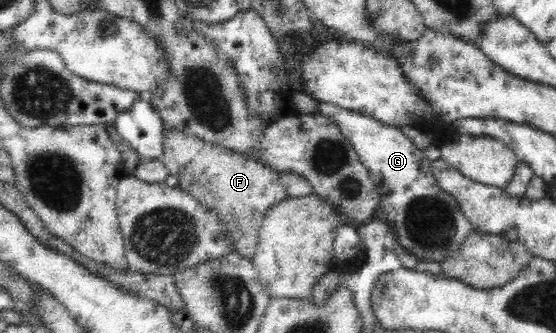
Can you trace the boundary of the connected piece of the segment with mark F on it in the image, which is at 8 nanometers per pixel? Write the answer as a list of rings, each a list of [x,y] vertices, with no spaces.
[[[166,129],[164,131],[163,162],[169,170],[169,174],[177,175],[178,186],[182,191],[204,205],[204,209],[214,211],[218,221],[224,227],[222,237],[228,241],[229,250],[236,251],[242,257],[252,260],[257,251],[259,232],[267,210],[289,198],[287,188],[281,181],[280,172],[271,170],[270,167],[261,162],[246,158],[241,153],[200,140],[196,135],[190,135],[178,131],[178,129]]]

